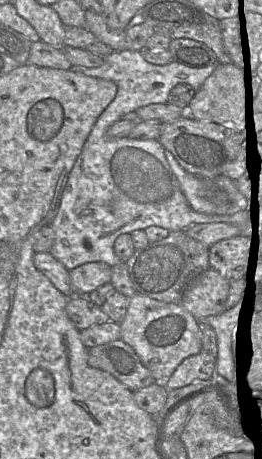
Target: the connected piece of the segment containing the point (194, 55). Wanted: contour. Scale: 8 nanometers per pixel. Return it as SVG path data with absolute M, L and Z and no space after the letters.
M173 39L168 51L174 62L187 67L203 69L210 65L217 65L215 53L207 45L192 39Z

